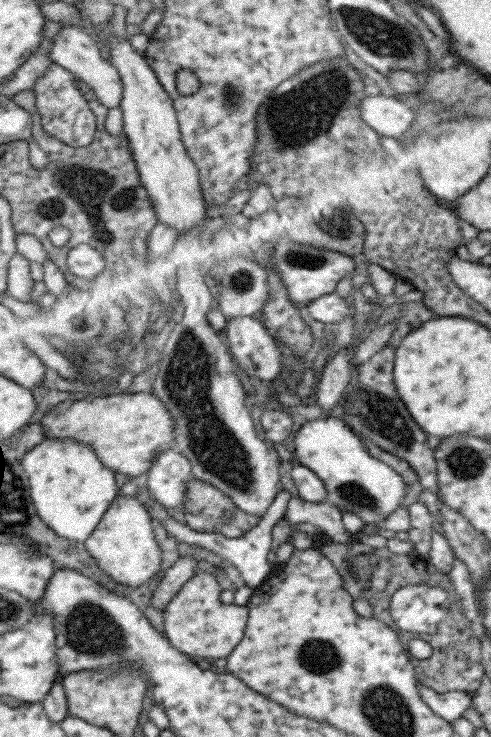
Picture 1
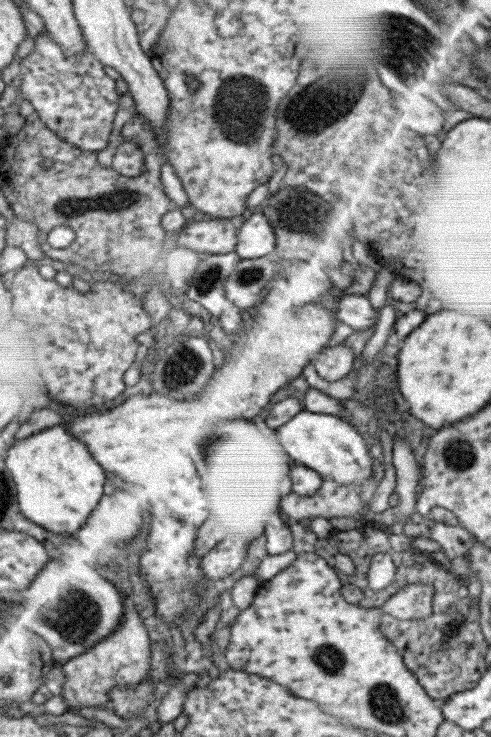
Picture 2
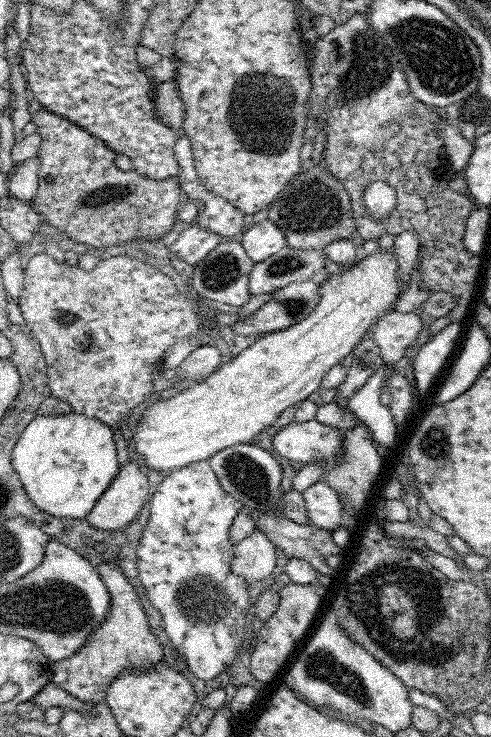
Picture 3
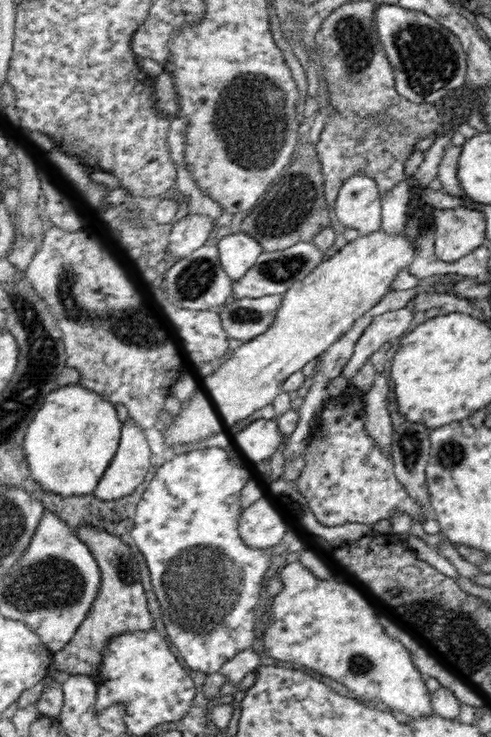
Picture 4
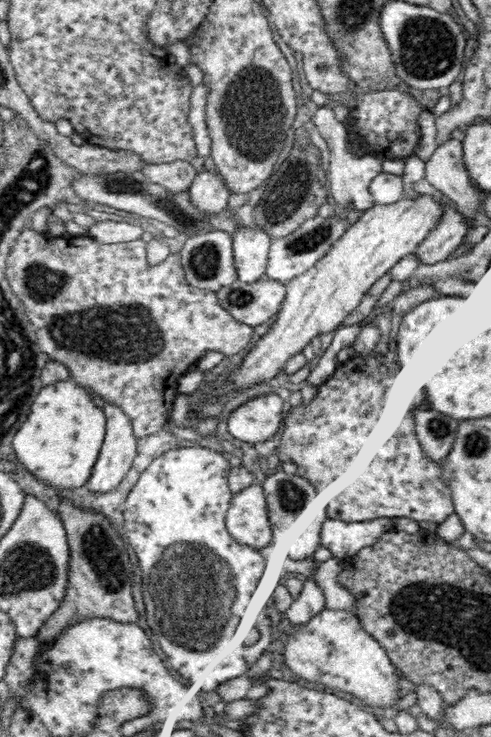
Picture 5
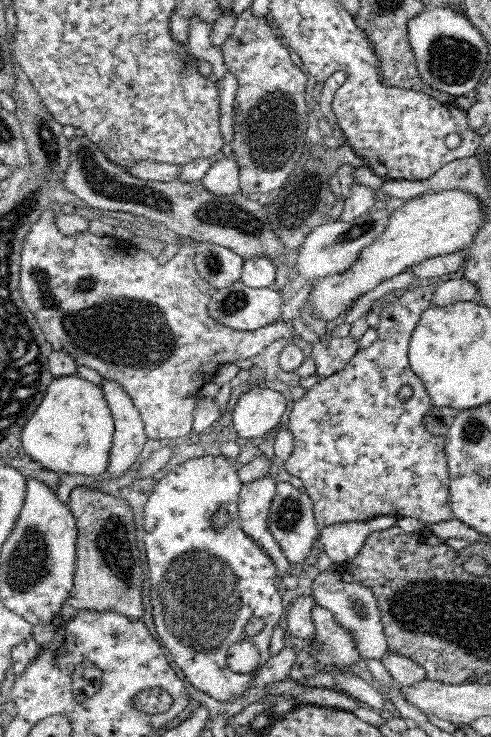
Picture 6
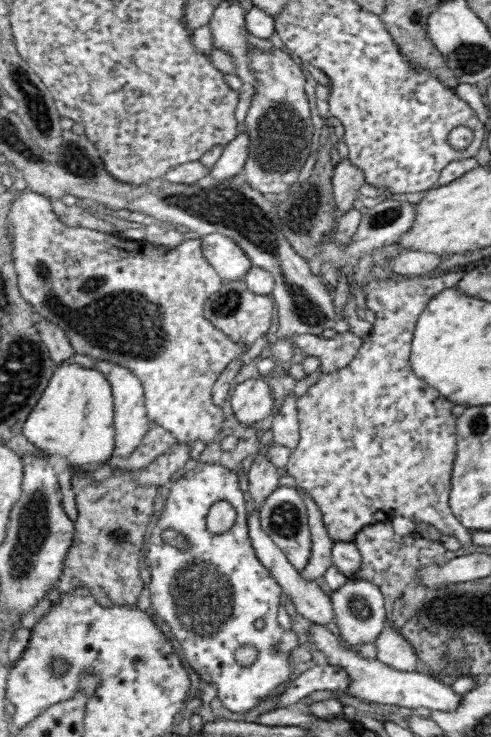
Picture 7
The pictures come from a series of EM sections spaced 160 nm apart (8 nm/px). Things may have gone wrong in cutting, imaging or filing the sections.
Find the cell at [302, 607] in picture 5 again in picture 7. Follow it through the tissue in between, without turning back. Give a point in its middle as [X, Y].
[372, 681]

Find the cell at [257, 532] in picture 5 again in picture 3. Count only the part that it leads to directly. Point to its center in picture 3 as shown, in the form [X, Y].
[255, 558]

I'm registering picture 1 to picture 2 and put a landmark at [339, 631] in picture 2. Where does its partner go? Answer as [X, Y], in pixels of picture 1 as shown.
[342, 634]

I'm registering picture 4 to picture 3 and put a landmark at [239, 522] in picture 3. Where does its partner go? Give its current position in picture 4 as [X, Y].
[236, 507]

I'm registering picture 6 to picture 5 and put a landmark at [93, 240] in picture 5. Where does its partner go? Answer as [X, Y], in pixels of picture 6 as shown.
[101, 245]

